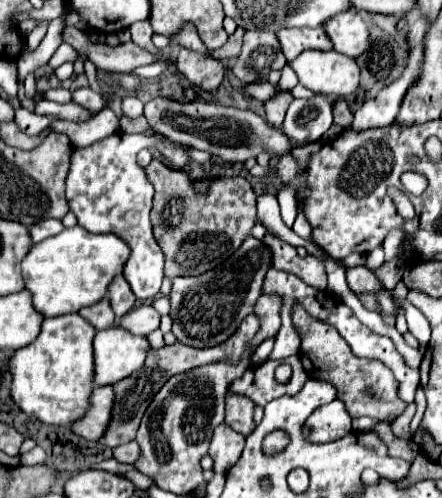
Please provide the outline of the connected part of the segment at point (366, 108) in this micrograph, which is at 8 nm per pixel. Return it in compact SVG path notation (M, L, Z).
M418 45L410 51L404 73L394 83L390 83L388 87L378 91L376 97L364 101L356 109L354 121L350 123L350 127L364 131L364 129L372 129L372 127L388 127L390 123L394 123L394 119L400 111L400 105L402 105L404 93L408 93L408 89L420 79L422 61L424 61L424 45Z

